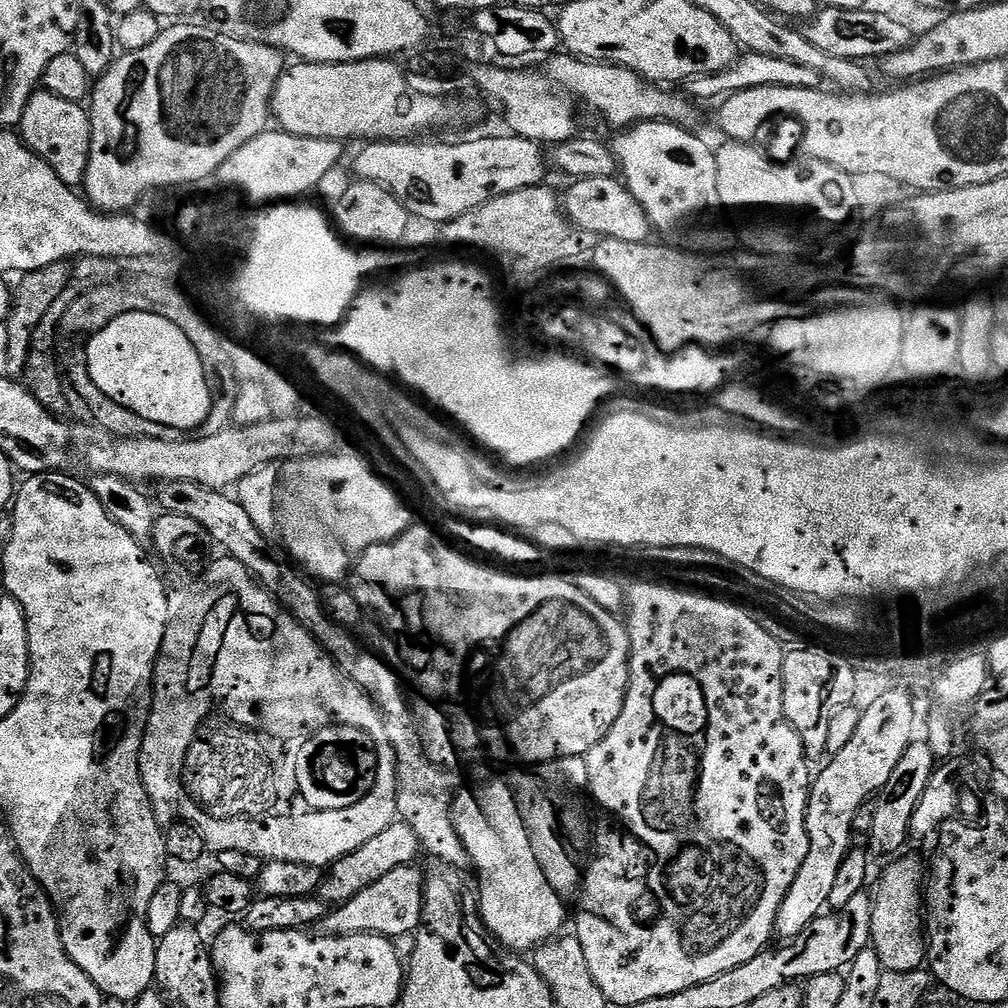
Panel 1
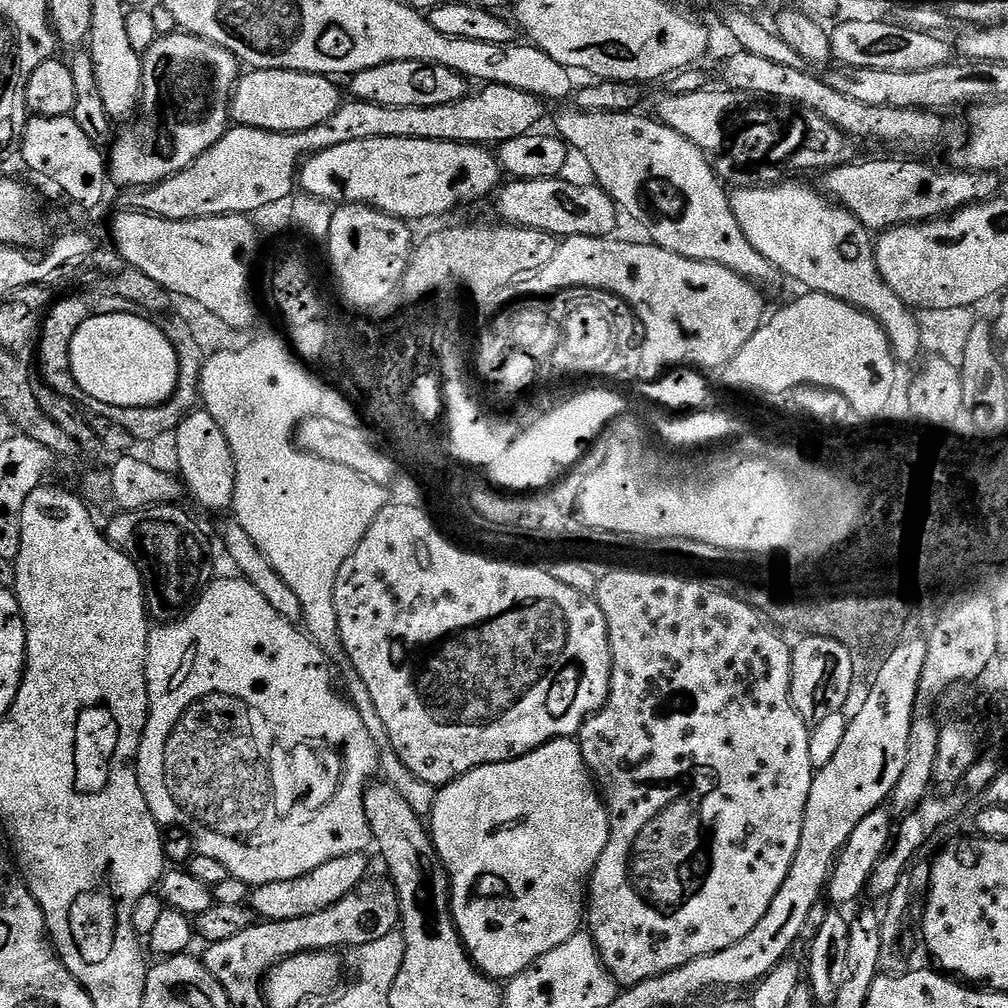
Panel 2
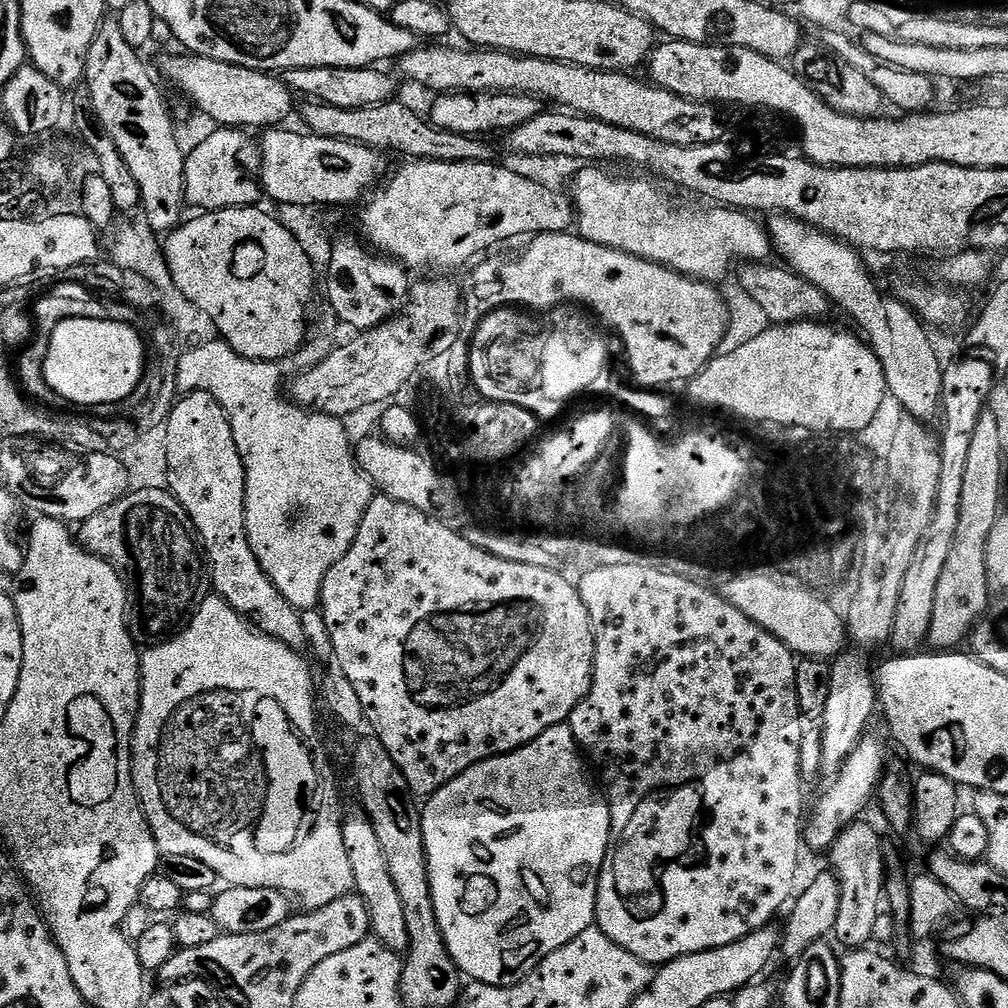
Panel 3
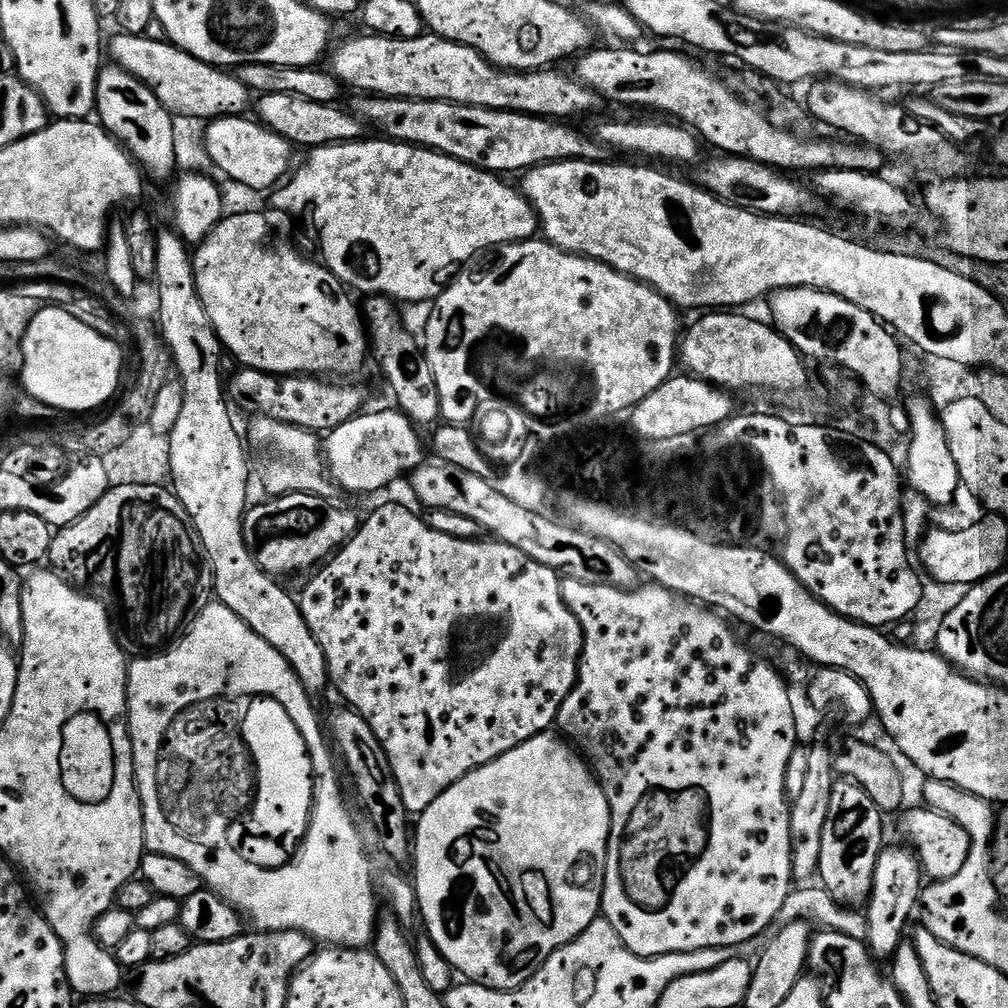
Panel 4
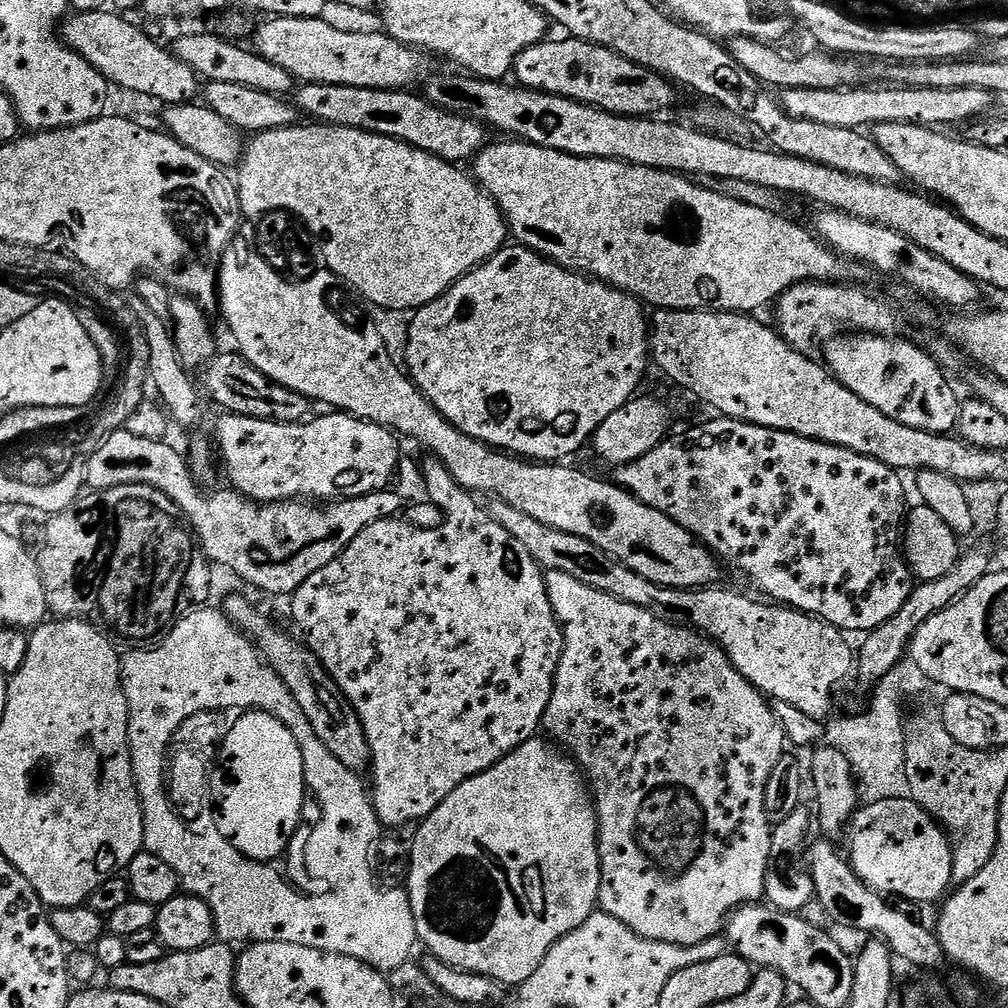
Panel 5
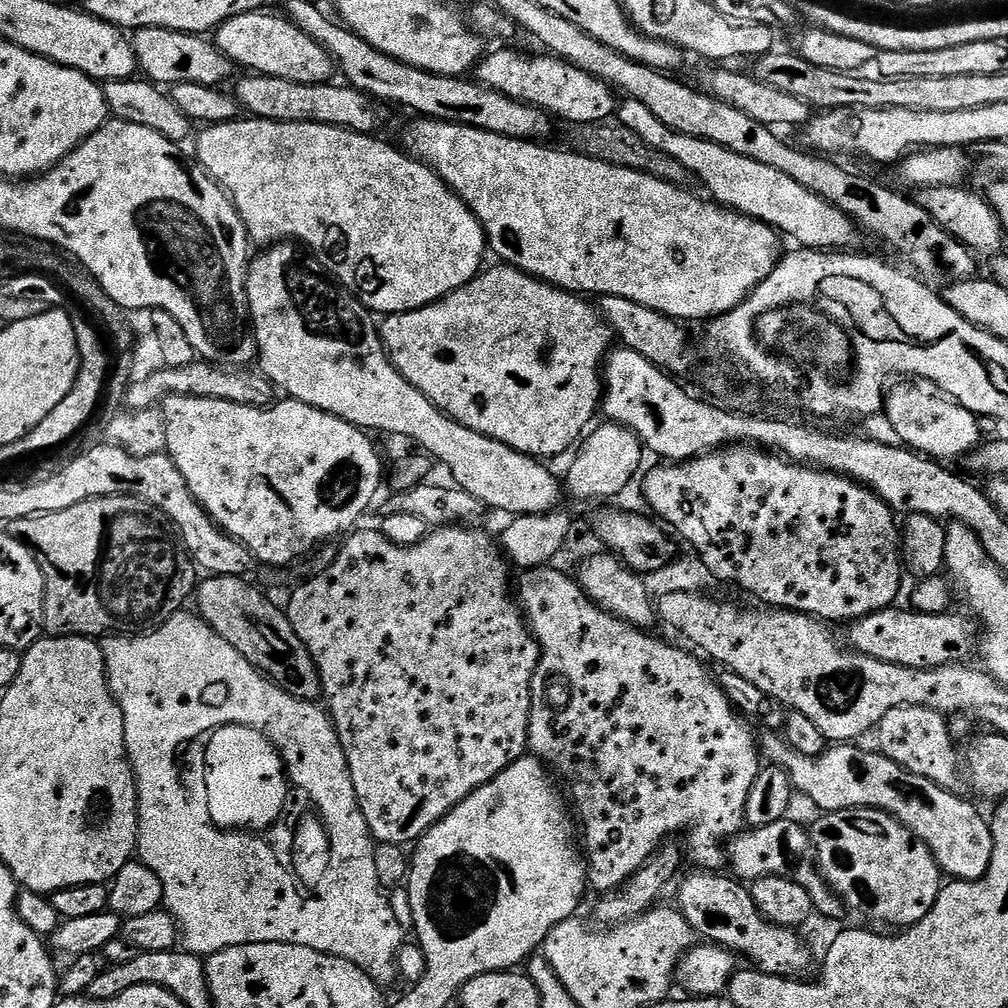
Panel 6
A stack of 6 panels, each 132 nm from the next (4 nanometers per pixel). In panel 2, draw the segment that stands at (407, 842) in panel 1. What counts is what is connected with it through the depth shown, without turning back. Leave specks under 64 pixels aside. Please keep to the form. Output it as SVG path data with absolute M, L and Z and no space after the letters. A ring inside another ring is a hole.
M364 852L346 854L301 876L288 876L286 882L257 884L250 894L250 907L264 922L290 922L294 918L310 918L318 910L330 910L334 902L346 898L369 875L366 857Z

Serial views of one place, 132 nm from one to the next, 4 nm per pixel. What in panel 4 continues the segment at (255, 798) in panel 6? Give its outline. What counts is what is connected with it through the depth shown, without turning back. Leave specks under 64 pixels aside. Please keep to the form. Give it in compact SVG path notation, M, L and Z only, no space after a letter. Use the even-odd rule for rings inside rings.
M260 700L260 704L252 704L252 712L246 715L248 744L252 744L256 760L260 760L260 804L256 804L252 820L244 820L244 824L236 828L232 840L244 848L248 860L256 860L256 864L280 864L280 860L292 852L292 844L300 839L300 832L304 832L304 816L308 816L308 779L313 776L308 772L304 744L300 744L300 736L296 736L296 728L288 724L288 716L284 716L280 704Z

